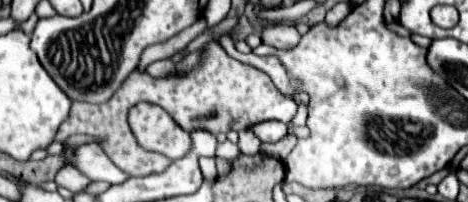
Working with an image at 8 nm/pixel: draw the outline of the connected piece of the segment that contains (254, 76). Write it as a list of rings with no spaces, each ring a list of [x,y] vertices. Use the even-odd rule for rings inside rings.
[[[211,42],[207,50],[203,50],[201,66],[195,68],[189,76],[175,74],[169,78],[153,78],[147,72],[139,74],[135,70],[109,102],[99,106],[75,102],[71,106],[69,118],[59,126],[55,140],[63,144],[71,134],[101,136],[103,138],[101,146],[105,154],[129,176],[147,176],[151,172],[163,172],[171,164],[171,160],[143,150],[135,142],[133,132],[127,126],[127,112],[137,102],[151,102],[161,106],[187,132],[205,128],[213,134],[227,130],[239,132],[263,120],[281,120],[289,124],[297,112],[297,102],[285,98],[265,72],[231,58],[217,42]]]

